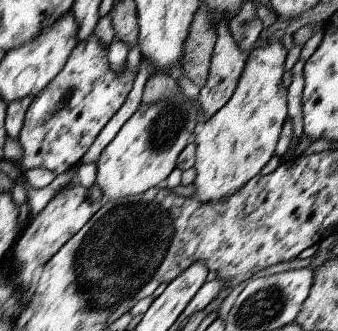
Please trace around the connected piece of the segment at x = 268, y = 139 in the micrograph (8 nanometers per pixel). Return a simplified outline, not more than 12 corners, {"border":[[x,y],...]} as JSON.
{"border":[[282,39],[255,47],[195,134],[195,197],[222,201],[276,154]]}

